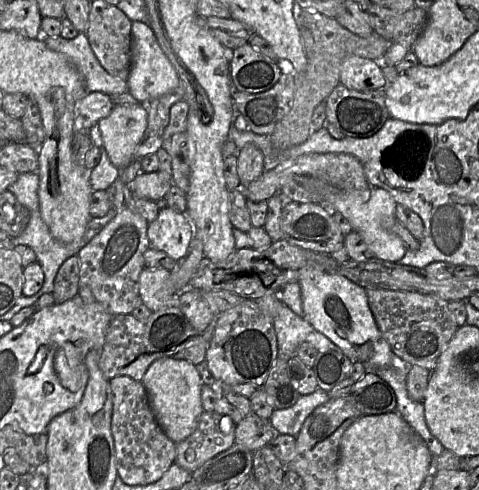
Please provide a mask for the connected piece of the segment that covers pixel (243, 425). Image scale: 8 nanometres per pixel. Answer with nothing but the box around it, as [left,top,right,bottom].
[235,413,279,452]

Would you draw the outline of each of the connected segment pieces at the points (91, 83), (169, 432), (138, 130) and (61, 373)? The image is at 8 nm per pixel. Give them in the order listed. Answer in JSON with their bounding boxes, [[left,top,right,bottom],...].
[[44,32,129,96],[141,357,204,443],[97,104,147,170],[53,342,80,392]]

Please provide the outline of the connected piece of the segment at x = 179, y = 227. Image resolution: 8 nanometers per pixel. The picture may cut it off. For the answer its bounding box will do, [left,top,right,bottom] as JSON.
[147,206,193,262]

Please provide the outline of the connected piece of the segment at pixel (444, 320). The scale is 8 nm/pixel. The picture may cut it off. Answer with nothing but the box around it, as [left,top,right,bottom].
[365,289,458,369]

